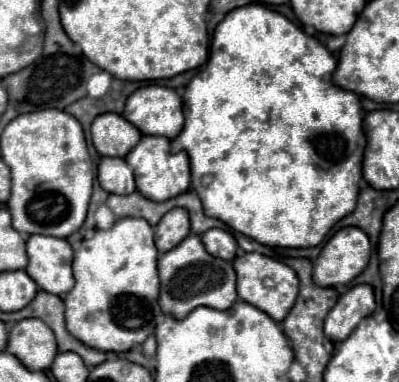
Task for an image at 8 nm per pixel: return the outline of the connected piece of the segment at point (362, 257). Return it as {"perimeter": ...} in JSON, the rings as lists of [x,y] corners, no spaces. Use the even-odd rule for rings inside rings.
{"perimeter":[[[359,227],[339,229],[321,249],[313,267],[313,281],[321,287],[351,283],[369,263],[371,245]]]}

